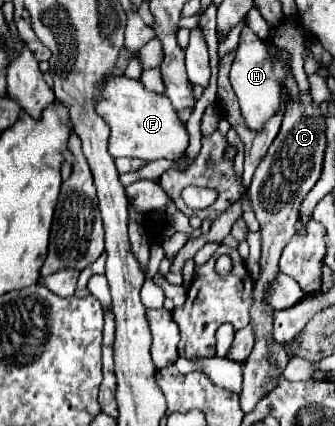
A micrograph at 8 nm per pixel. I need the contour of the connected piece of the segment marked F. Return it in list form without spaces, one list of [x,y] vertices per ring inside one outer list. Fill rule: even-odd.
[[[112,76],[102,84],[100,94],[94,102],[96,102],[96,114],[110,126],[108,152],[114,158],[128,156],[140,160],[158,160],[158,158],[176,160],[188,148],[186,126],[180,122],[176,110],[170,104],[170,98],[148,92],[140,80],[130,80],[126,76]]]

